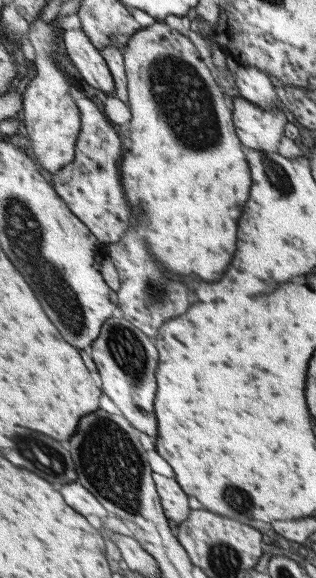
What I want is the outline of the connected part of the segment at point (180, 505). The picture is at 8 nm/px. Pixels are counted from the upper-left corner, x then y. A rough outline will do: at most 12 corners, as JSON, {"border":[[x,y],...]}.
{"border":[[155,474],[169,522],[189,518],[189,496],[175,478]]}

